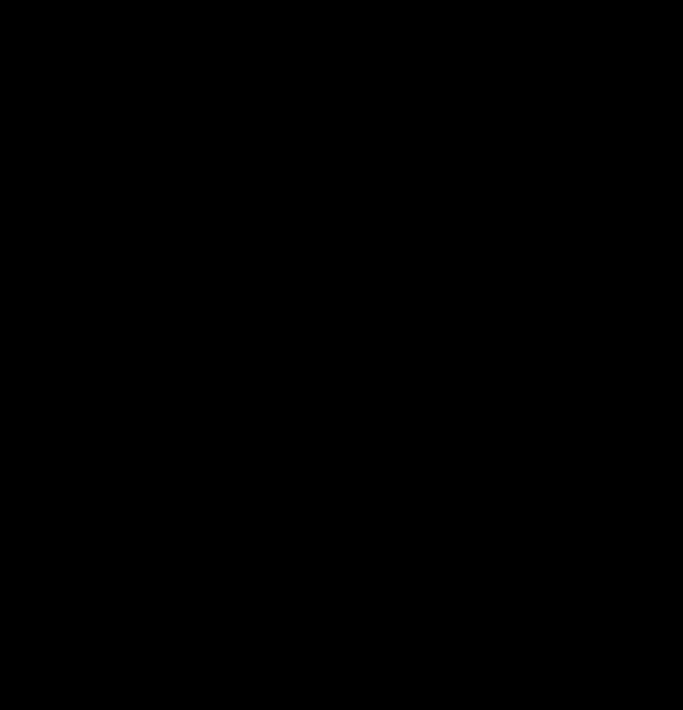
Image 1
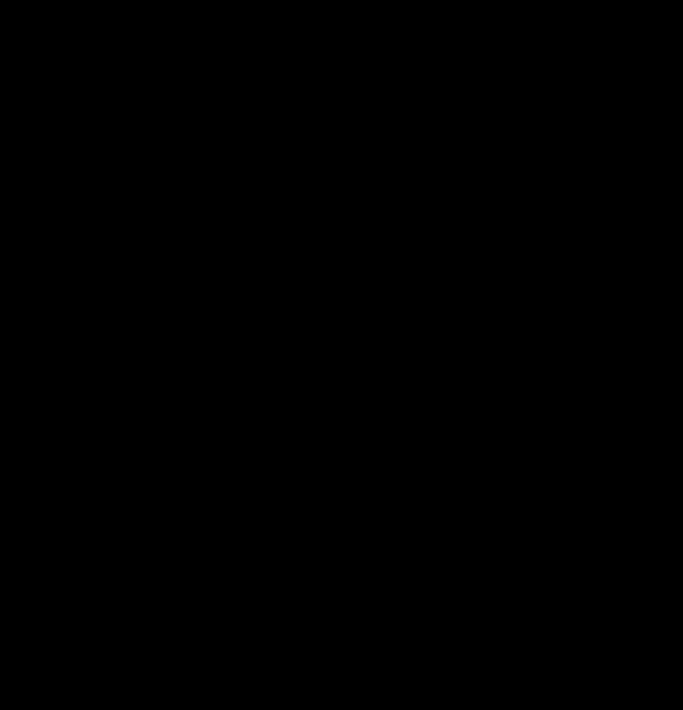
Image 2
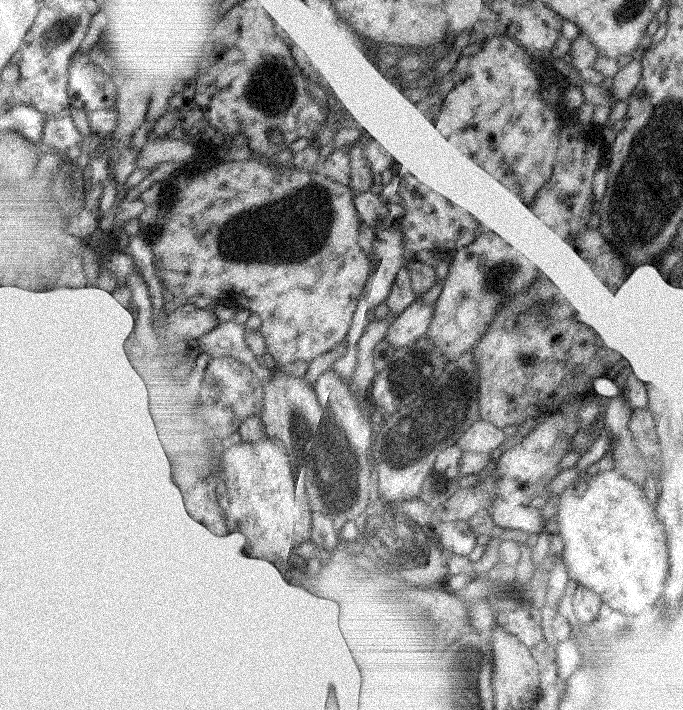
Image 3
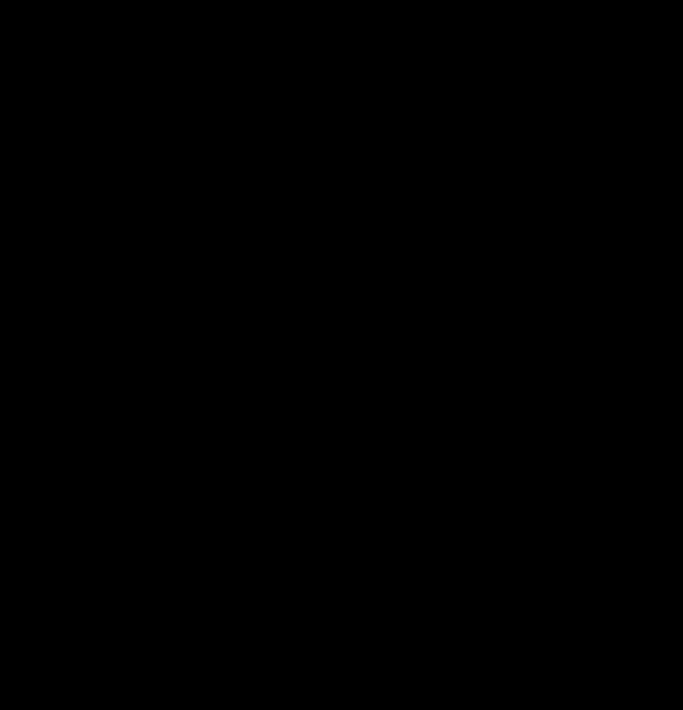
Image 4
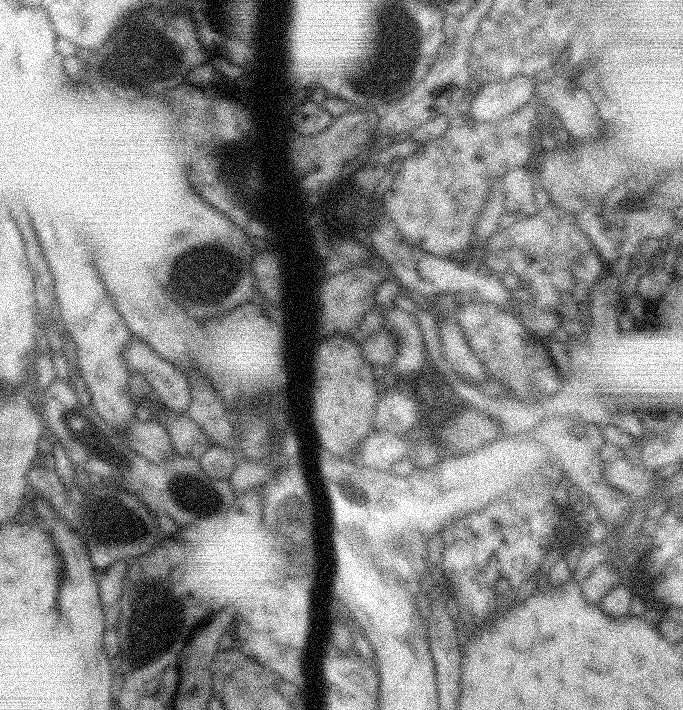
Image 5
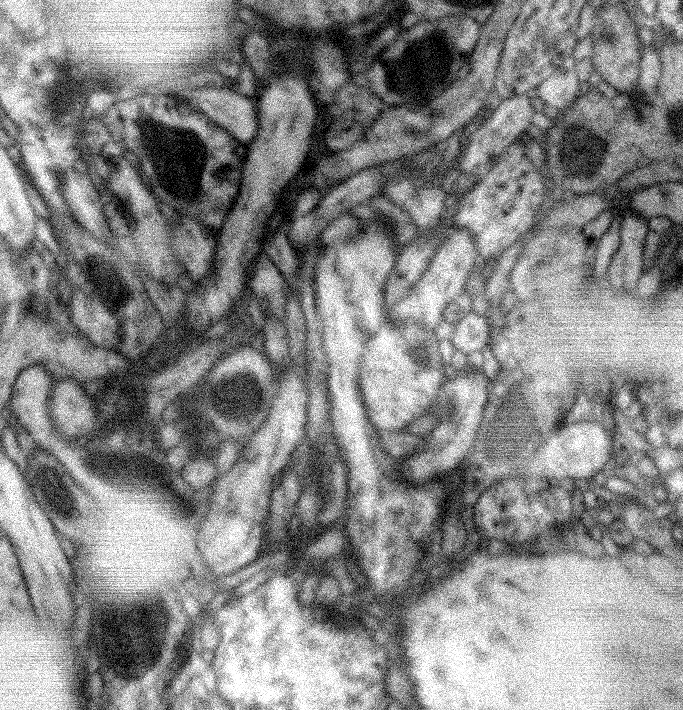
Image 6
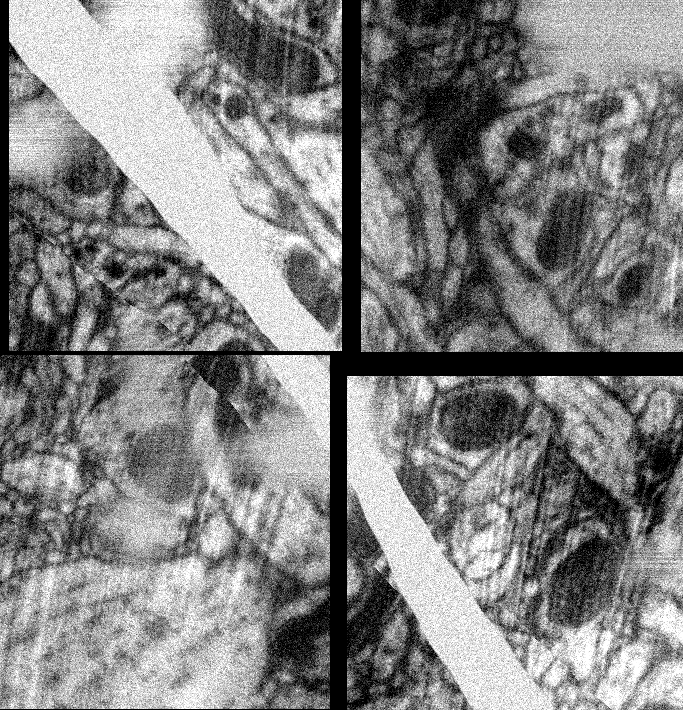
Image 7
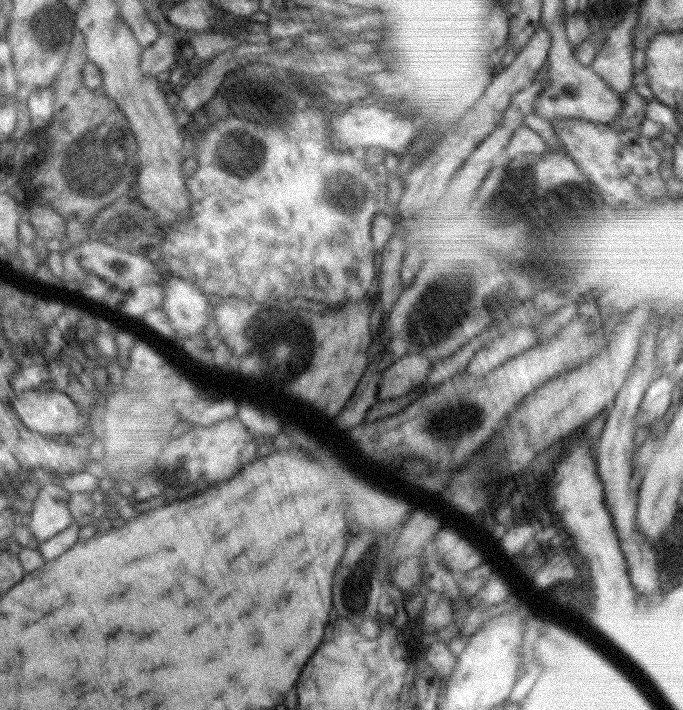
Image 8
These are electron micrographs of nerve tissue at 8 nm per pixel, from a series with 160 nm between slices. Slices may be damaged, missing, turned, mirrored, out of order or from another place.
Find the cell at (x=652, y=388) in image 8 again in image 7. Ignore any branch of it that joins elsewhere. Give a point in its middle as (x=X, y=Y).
(x=664, y=402)

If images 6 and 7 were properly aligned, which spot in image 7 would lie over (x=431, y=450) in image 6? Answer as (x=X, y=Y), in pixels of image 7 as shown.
(x=257, y=482)

